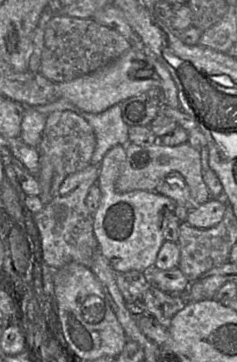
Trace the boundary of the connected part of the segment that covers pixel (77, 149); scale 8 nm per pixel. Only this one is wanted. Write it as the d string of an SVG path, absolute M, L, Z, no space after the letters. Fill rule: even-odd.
M55 111L48 115L42 140L38 145L40 154L47 155L55 173L73 174L91 164L96 146L96 137L92 126L73 111Z

